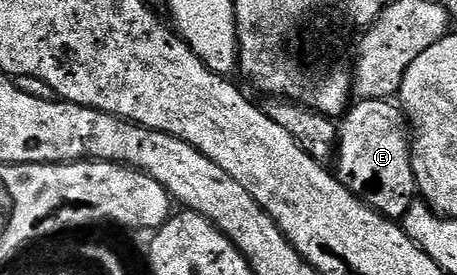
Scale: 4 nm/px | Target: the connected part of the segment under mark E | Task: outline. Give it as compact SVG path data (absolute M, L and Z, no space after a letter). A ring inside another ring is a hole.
M358 100L340 118L335 150L336 176L360 201L390 219L401 219L412 207L418 192L413 174L411 141L402 117L402 110L388 100Z

